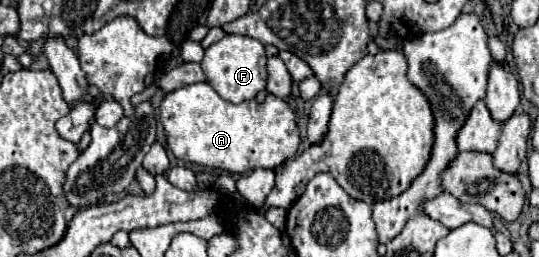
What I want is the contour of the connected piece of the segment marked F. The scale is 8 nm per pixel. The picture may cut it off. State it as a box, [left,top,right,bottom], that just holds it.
[202,34,266,104]

